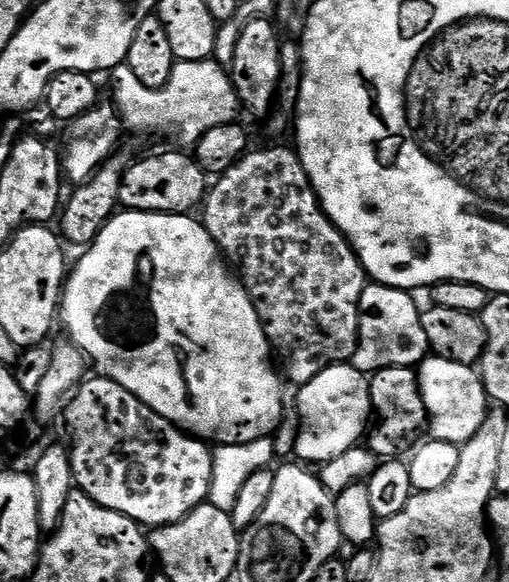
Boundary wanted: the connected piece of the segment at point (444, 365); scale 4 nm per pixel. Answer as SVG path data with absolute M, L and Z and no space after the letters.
M430 355L417 366L416 372L429 424L434 424L438 432L435 433L437 440L465 443L472 439L488 419L488 398L479 370L447 357Z

